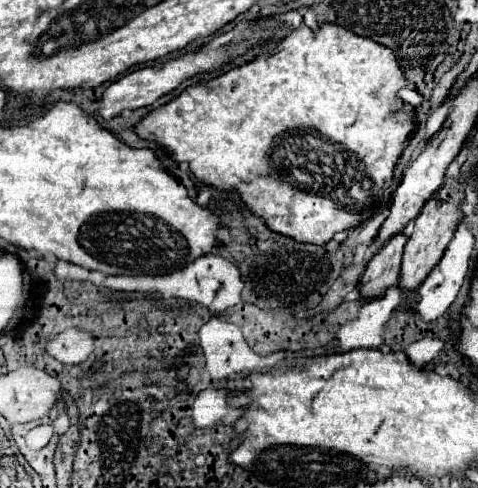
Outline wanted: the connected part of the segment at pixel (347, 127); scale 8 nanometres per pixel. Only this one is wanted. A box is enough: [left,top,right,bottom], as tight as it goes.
[134,23,414,245]

